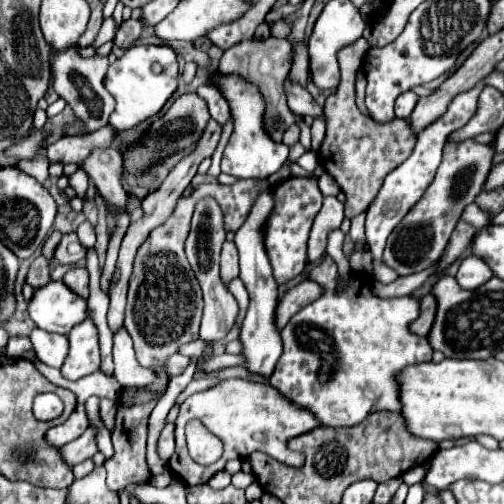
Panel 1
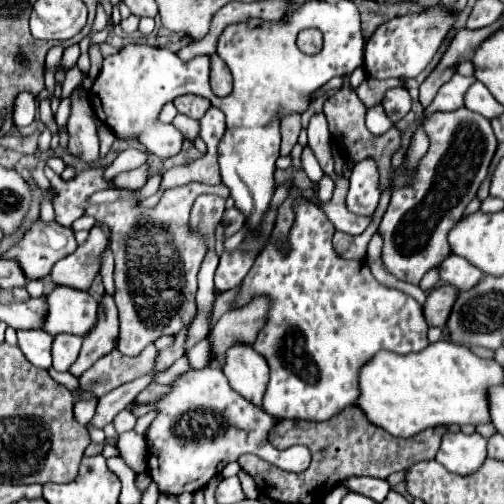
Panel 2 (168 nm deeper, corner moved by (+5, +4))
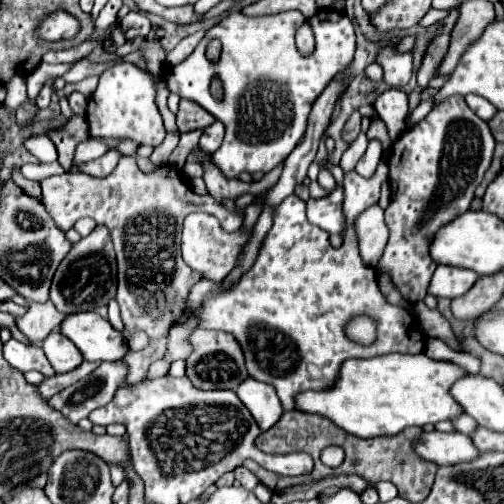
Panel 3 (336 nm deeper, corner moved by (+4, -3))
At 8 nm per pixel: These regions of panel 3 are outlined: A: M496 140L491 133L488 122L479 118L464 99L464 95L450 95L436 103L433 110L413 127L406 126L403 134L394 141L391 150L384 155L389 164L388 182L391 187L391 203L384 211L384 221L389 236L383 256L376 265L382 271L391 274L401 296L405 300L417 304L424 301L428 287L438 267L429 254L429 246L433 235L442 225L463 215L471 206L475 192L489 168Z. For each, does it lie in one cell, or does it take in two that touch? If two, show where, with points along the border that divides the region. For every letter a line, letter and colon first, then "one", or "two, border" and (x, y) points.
A: one

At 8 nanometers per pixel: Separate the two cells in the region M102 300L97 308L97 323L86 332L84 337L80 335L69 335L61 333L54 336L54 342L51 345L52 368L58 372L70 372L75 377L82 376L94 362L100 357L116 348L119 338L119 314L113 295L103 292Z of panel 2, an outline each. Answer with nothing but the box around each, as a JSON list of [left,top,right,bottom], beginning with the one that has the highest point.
[[69,292,119,377],[51,333,83,372]]

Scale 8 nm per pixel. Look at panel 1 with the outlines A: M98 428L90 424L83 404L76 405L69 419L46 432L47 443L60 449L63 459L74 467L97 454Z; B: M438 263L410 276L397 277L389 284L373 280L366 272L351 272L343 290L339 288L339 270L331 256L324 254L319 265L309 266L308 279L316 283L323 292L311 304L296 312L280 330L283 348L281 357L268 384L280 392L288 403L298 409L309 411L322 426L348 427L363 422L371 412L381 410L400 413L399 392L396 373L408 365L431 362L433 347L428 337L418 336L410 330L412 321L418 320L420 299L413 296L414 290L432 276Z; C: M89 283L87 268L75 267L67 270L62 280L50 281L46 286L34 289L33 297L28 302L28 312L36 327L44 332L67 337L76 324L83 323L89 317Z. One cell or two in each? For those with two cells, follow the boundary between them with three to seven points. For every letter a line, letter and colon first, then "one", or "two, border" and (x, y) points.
A: two, border (90, 424), (80, 435), (64, 443), (59, 448)
B: two, border (373, 280), (371, 282), (371, 289), (377, 295), (398, 296), (412, 293)
C: two, border (61, 280), (74, 291), (86, 299)

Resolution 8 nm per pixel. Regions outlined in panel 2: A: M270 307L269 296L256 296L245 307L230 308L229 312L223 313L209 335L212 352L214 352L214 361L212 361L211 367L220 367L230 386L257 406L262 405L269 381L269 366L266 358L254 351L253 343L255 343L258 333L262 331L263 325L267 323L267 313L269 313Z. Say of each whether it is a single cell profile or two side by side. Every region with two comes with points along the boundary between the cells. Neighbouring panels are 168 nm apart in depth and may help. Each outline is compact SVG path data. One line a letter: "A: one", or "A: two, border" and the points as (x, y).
A: two, border (252, 345), (244, 342), (235, 342), (224, 353), (223, 364), (219, 366)

